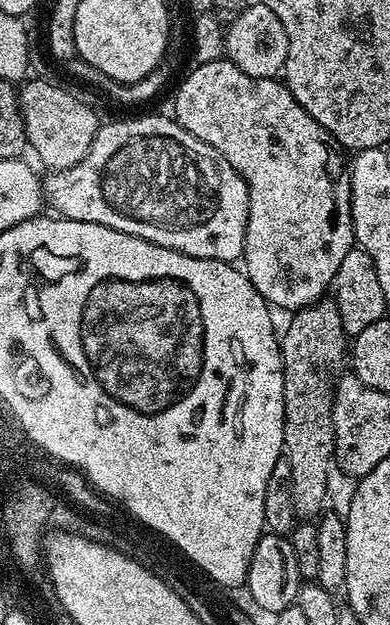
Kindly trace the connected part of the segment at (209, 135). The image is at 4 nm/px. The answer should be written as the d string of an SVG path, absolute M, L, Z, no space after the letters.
M226 58L204 64L196 63L194 67L195 69L180 82L179 89L175 92L175 113L173 116L179 125L189 134L193 134L193 138L201 138L201 142L213 146L213 150L220 152L229 162L229 166L233 166L233 170L237 170L237 174L241 174L241 178L247 184L249 218L247 219L245 246L241 257L242 263L247 263L245 265L246 274L268 305L274 306L276 309L278 309L277 307L291 308L290 310L308 308L311 304L316 304L318 300L324 299L328 295L329 289L335 283L337 270L341 270L341 261L345 259L345 254L349 254L349 250L356 247L353 214L351 213L351 173L345 160L343 164L344 153L329 134L329 130L325 130L325 126L316 122L299 105L297 98L293 98L286 83L275 78L266 80L245 74L245 70L241 70L232 60Z

